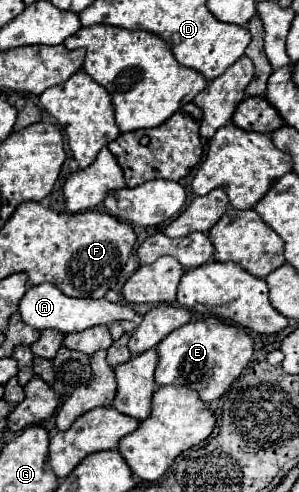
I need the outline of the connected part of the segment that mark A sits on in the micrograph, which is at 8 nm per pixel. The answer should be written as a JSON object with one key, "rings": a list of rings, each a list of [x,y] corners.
{"rings":[[[51,284],[31,286],[25,292],[25,296],[21,298],[21,302],[19,302],[19,314],[21,314],[23,322],[33,326],[35,330],[53,328],[53,330],[61,330],[63,334],[81,332],[81,330],[87,330],[87,328],[97,326],[97,324],[109,326],[115,320],[133,320],[135,318],[135,312],[133,312],[131,306],[113,304],[113,302],[107,302],[105,298],[101,298],[101,300],[95,300],[95,298],[71,298],[71,296],[61,294],[61,290],[57,290]]]}

